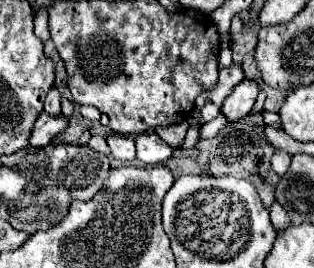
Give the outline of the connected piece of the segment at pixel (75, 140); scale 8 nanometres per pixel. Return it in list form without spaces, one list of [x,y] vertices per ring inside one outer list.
[[[68,124],[64,132],[60,132],[52,142],[68,142],[68,144],[88,144],[90,130],[84,130],[78,124]]]

